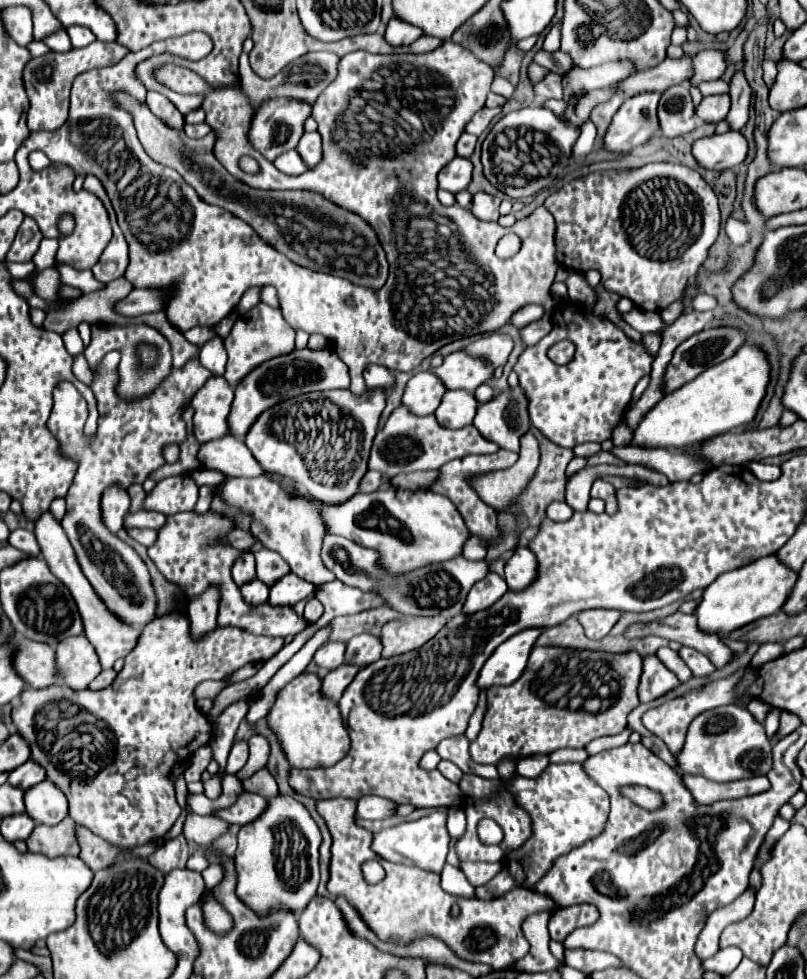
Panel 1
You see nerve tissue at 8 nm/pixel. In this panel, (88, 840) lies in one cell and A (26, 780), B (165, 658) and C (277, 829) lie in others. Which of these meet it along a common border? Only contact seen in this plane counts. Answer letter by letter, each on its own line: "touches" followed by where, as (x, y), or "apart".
A: apart
B: touches (100, 836)
C: apart

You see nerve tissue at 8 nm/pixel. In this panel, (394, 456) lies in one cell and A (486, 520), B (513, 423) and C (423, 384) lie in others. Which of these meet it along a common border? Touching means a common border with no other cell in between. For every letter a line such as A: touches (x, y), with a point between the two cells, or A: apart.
A: touches (468, 455)
B: touches (484, 436)
C: touches (415, 412)

